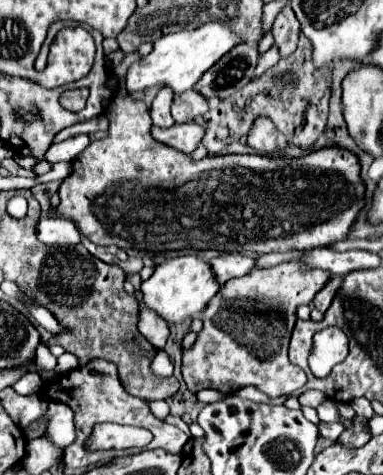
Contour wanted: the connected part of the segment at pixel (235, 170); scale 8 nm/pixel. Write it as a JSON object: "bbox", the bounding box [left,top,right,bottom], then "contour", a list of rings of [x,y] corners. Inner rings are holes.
{"bbox":[55,95,365,255],"contour":[[[129,95],[115,97],[107,111],[109,119],[109,137],[91,141],[89,147],[79,153],[73,163],[71,163],[71,173],[63,179],[59,187],[59,205],[55,207],[57,217],[67,217],[71,219],[77,229],[95,245],[103,247],[119,247],[119,249],[137,249],[137,251],[173,251],[173,249],[219,249],[225,253],[235,253],[235,251],[253,251],[259,255],[271,253],[271,251],[293,251],[293,249],[311,249],[311,247],[327,247],[337,241],[345,241],[353,223],[357,221],[359,211],[365,207],[365,183],[361,179],[361,165],[359,157],[343,147],[323,147],[317,151],[307,153],[305,157],[267,157],[267,155],[247,155],[247,153],[233,153],[233,155],[207,155],[201,161],[195,161],[191,155],[183,155],[181,151],[175,151],[163,143],[157,143],[151,137],[151,117],[149,117],[149,107],[141,99],[133,99]]]}

